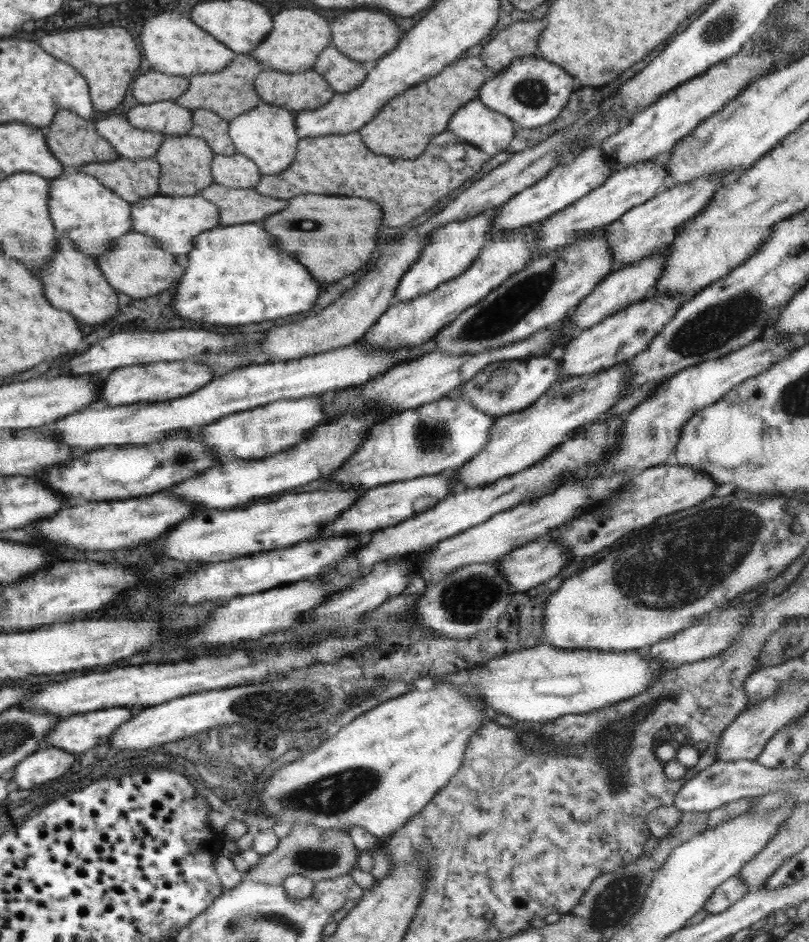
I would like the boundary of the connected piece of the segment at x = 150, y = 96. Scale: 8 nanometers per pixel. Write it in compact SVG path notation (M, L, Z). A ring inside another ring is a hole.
M148 71L134 81L132 94L139 104L175 101L186 92L189 79L184 76Z

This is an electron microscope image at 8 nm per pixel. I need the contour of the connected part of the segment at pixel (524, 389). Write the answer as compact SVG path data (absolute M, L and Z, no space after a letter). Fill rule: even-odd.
M528 357L519 360L501 360L493 362L481 370L474 378L462 384L459 390L451 395L464 397L479 411L494 418L509 415L525 409L538 401L553 384L559 382L559 361L552 357Z

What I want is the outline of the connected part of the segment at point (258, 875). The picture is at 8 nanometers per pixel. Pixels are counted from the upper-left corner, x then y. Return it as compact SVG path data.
M294 823L291 825L290 833L279 840L277 847L268 854L262 855L260 862L255 864L248 873L242 874L242 881L258 882L268 886L280 886L287 877L304 876L312 882L320 882L349 874L354 867L357 867L357 860L360 850L354 846L349 831L340 829L322 828L321 826Z

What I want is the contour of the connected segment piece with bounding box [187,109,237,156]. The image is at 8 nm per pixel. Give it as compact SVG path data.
M211 110L193 111L193 125L188 135L203 138L215 155L232 156L236 154L235 146L229 135L229 121Z

